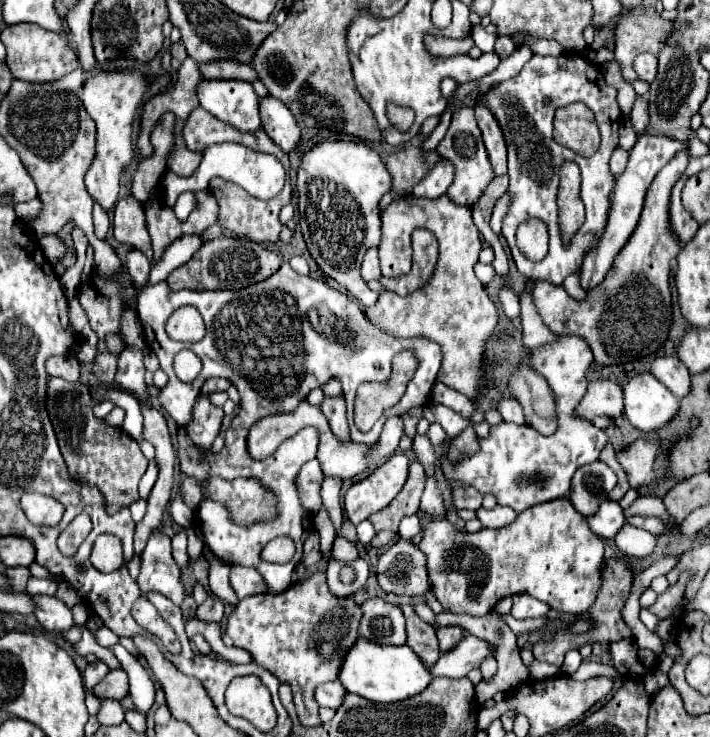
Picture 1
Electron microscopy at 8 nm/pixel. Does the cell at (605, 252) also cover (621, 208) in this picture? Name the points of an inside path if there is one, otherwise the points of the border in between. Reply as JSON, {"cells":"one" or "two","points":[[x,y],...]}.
{"cells":"one","points":[[619,230]]}

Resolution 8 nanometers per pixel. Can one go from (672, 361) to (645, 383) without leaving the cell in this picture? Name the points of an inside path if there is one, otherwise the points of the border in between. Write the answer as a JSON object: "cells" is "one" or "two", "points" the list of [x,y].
{"cells":"two","points":[[650,373],[680,399]]}

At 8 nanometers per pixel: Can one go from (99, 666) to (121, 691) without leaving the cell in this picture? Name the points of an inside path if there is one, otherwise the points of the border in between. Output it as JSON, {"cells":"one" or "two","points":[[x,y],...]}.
{"cells":"two","points":[[91,692],[93,686],[101,682],[101,680],[104,680],[105,676],[107,676],[107,674],[109,674],[109,672],[112,669]]}

